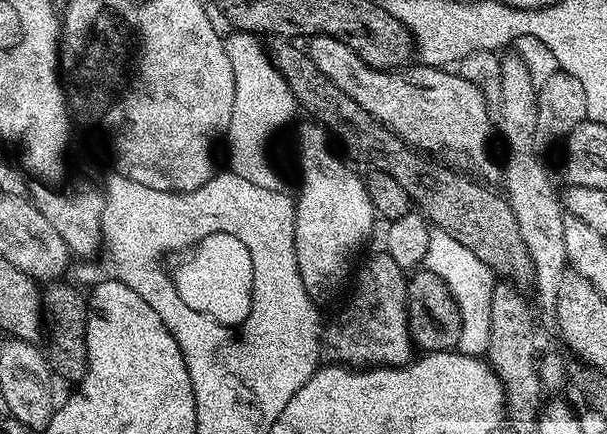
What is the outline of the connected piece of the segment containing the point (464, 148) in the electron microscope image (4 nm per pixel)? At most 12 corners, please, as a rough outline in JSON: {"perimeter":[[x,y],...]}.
{"perimeter":[[331,36],[307,53],[404,142],[488,164],[483,92],[424,64],[376,70]]}

